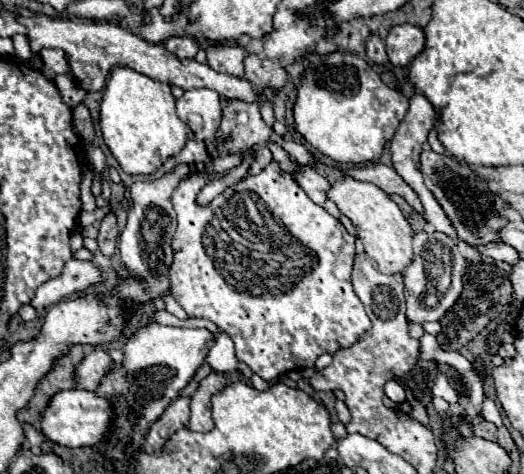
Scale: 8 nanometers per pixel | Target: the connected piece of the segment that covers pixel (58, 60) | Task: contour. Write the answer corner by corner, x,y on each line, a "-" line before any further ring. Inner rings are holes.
43,49
39,53
43,57
43,63
45,63
45,77
47,79
55,79
57,75
63,75
65,71
69,71
69,65
65,61
65,53
61,49

